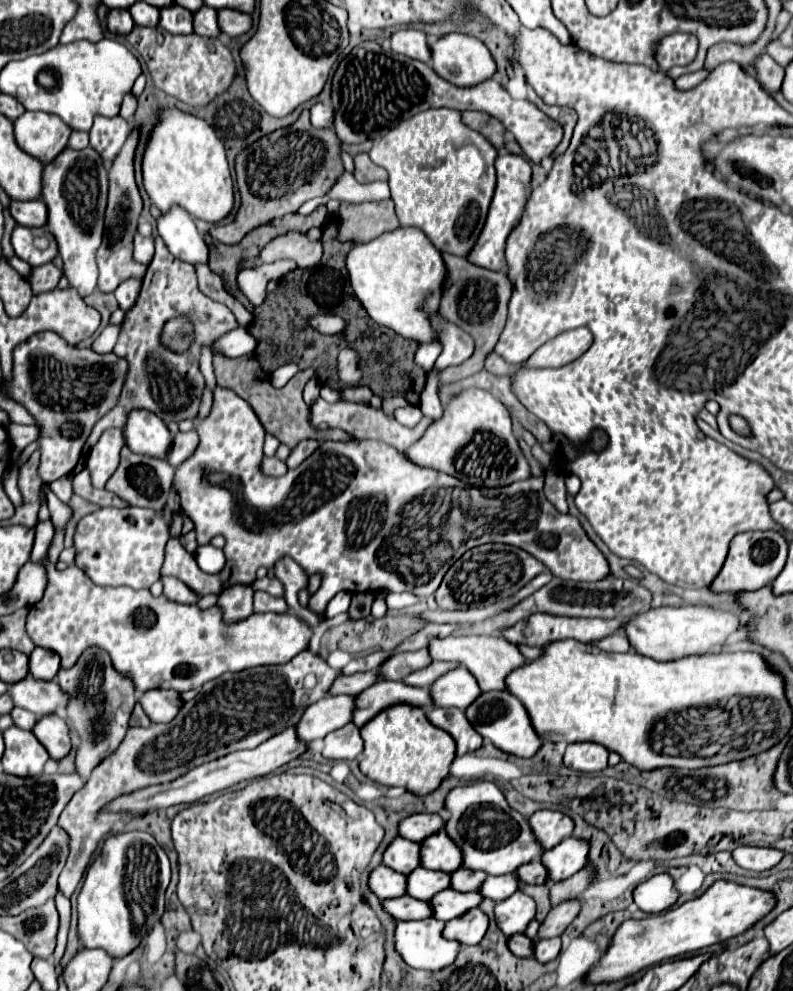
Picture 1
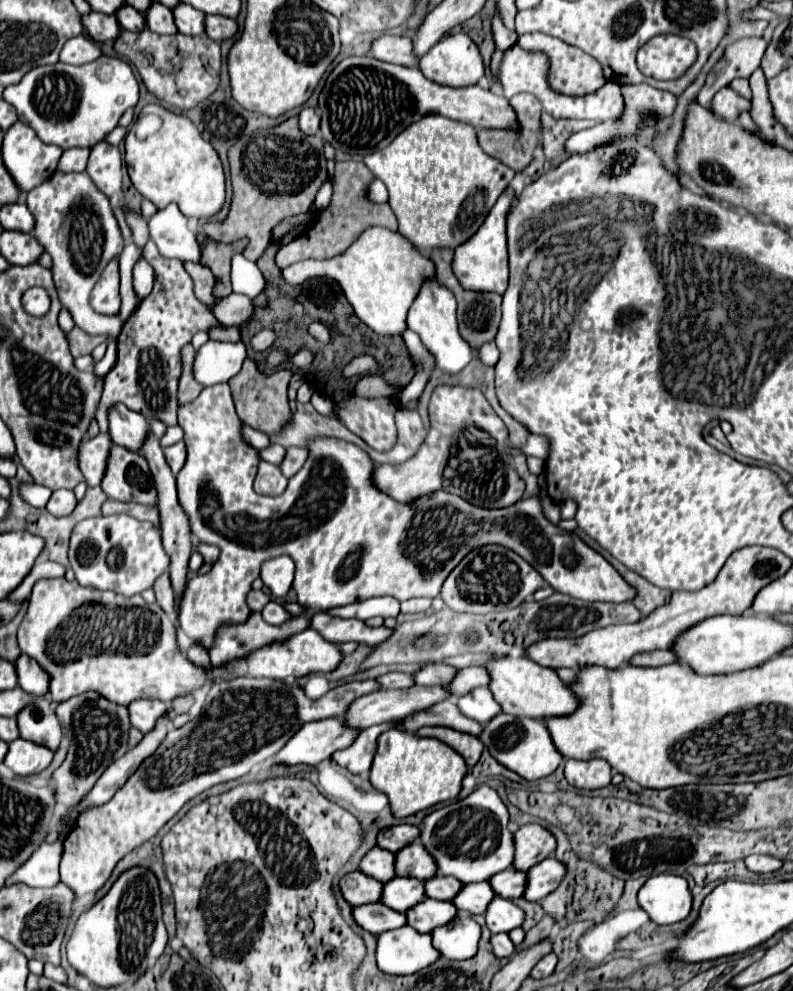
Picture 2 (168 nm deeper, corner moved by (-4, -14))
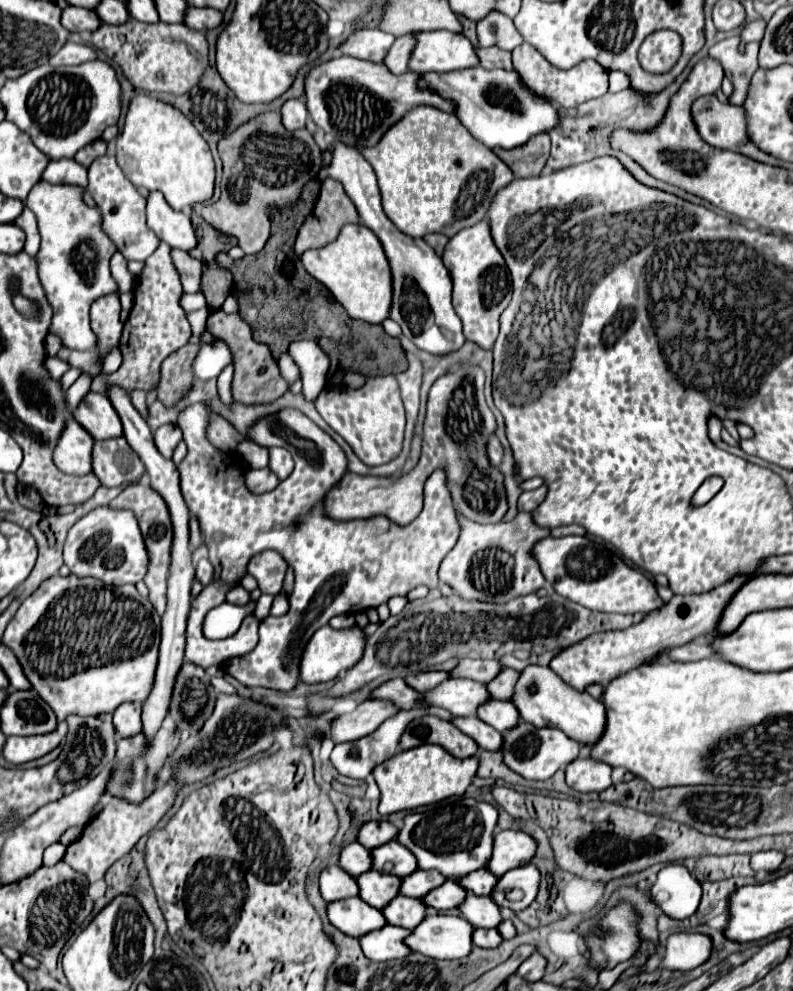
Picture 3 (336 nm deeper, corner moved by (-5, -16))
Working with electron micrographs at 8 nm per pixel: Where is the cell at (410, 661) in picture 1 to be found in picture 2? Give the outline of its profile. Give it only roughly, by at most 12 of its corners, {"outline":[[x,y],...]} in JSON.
{"outline":[[428,664],[414,674],[422,686],[448,684],[456,666]]}

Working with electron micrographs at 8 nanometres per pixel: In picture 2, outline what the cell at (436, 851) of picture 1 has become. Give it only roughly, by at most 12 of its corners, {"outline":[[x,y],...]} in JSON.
{"outline":[[418,840],[398,850],[396,876],[428,880],[436,864]]}

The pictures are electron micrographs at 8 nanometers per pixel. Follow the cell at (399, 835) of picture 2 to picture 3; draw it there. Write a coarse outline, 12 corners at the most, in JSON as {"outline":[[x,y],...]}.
{"outline":[[369,822],[359,844],[373,850],[397,838],[391,822]]}

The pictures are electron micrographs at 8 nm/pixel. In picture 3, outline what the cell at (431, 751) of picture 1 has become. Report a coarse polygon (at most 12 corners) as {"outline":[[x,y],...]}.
{"outline":[[437,744],[373,770],[379,814],[463,796],[477,758]]}

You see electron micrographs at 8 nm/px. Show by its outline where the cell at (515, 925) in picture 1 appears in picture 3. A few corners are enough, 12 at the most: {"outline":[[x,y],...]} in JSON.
{"outline":[[467,896],[459,906],[477,928],[497,928],[501,908],[489,896]]}

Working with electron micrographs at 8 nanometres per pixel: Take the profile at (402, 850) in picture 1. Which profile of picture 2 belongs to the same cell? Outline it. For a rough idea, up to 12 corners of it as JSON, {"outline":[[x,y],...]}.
{"outline":[[374,846],[360,860],[360,872],[388,882],[392,852]]}

